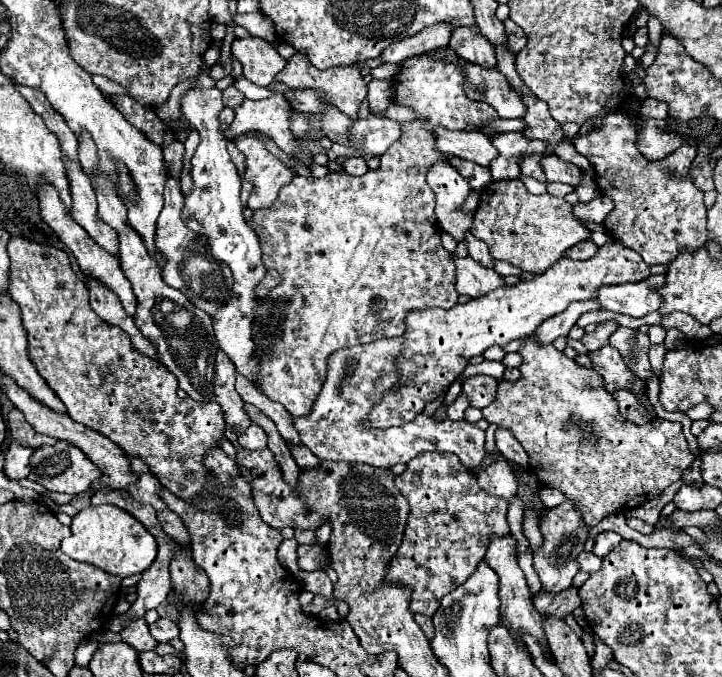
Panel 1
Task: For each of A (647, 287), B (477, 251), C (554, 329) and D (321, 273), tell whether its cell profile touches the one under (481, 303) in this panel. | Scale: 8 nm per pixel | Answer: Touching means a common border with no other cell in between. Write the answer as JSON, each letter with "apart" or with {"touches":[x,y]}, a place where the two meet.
{"A":{"touches":[620,284]},"B":"apart","C":{"touches":[561,311]},"D":{"touches":[425,309]}}

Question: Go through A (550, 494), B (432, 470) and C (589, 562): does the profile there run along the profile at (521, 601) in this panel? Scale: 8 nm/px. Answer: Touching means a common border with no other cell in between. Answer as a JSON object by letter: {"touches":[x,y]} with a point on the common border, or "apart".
{"A":"apart","B":{"touches":[488,542]},"C":"apart"}

